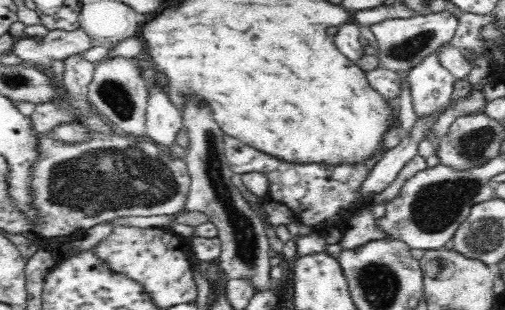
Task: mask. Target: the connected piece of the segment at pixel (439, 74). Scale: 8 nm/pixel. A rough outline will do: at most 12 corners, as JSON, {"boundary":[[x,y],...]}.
{"boundary":[[432,54],[410,69],[416,117],[428,119],[422,140],[452,104],[458,79]]}

